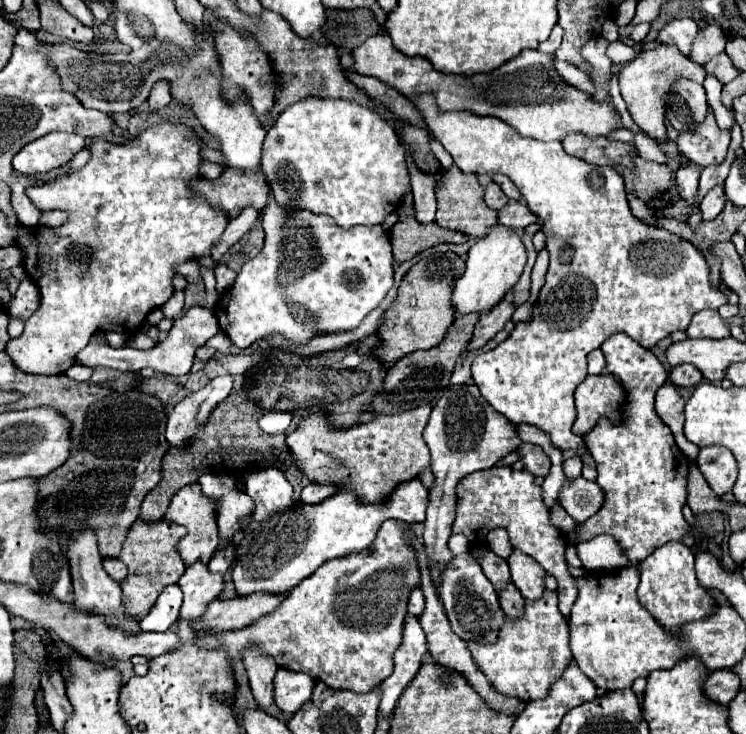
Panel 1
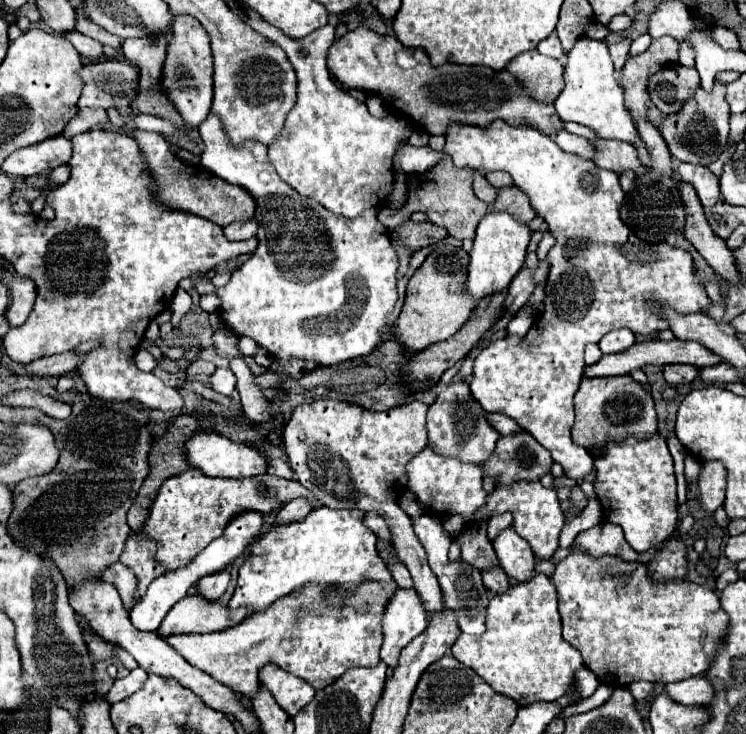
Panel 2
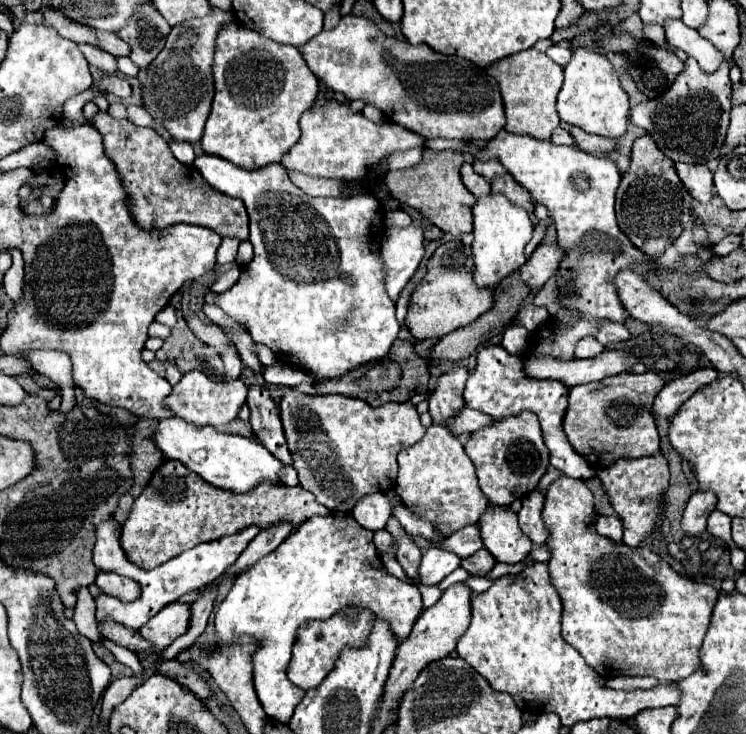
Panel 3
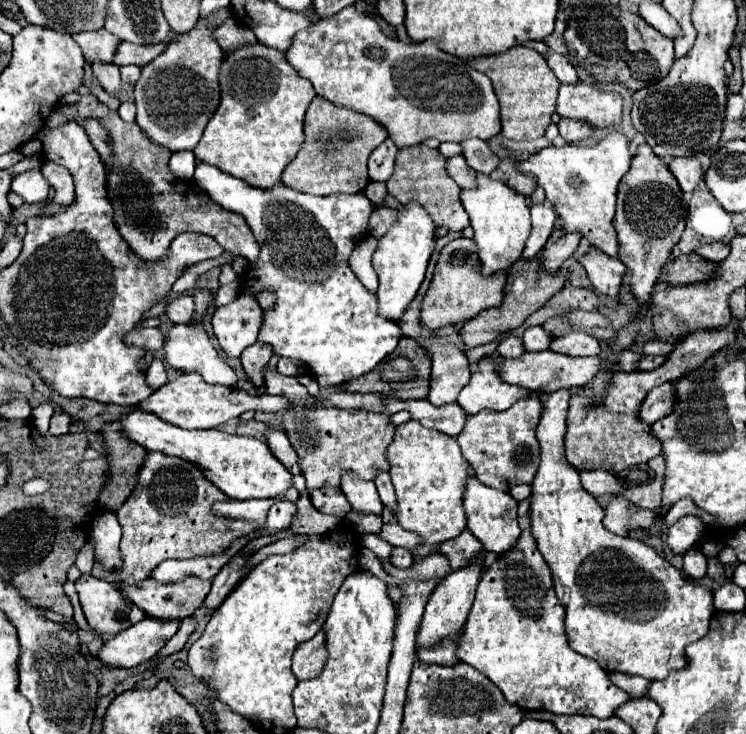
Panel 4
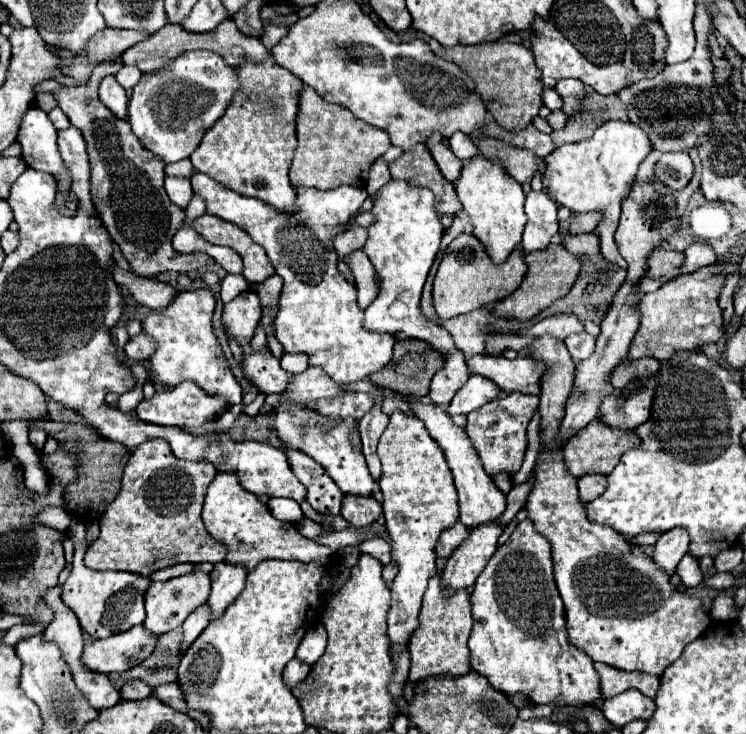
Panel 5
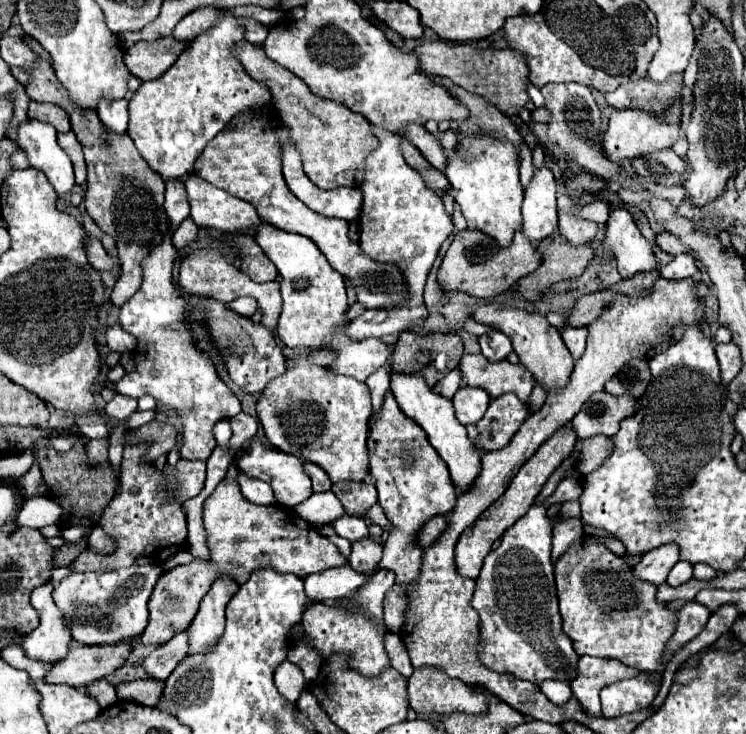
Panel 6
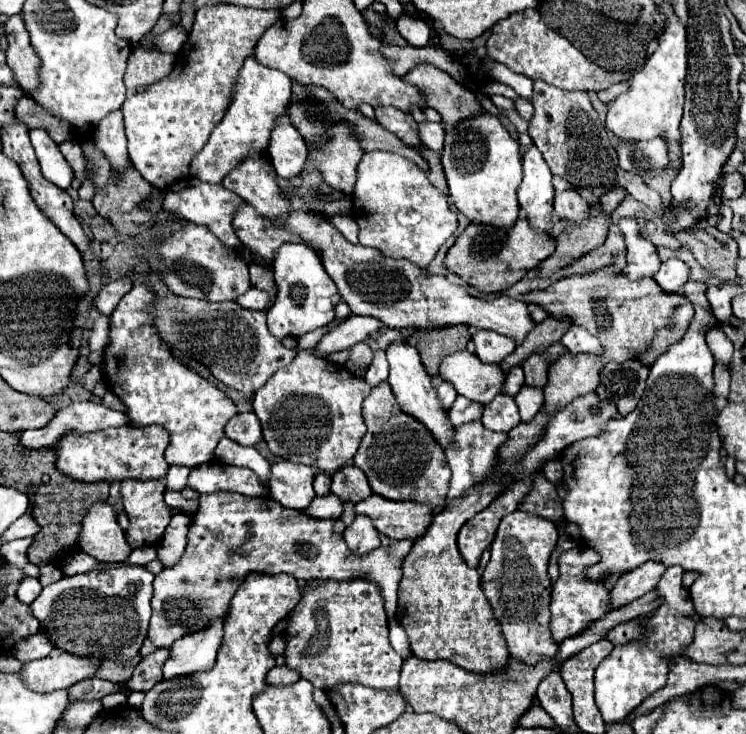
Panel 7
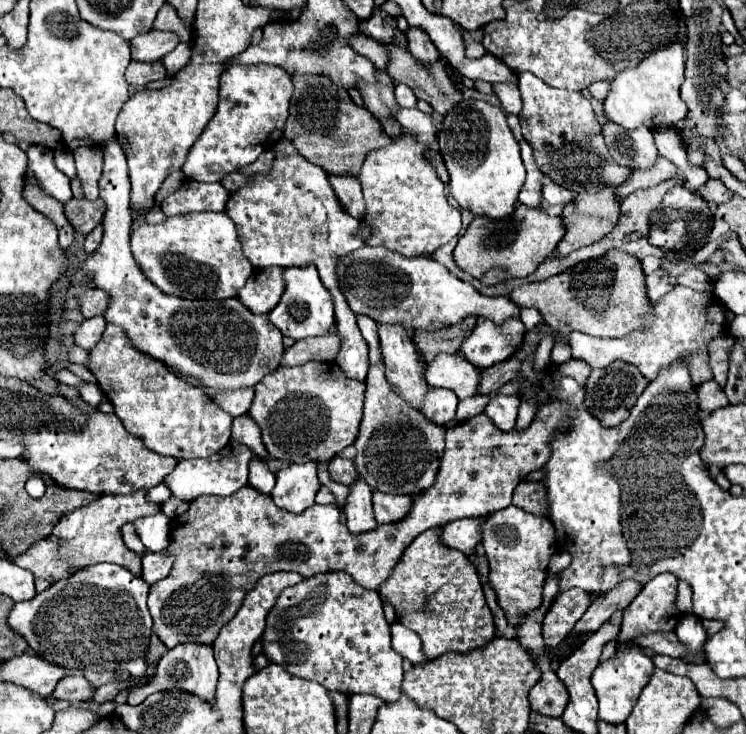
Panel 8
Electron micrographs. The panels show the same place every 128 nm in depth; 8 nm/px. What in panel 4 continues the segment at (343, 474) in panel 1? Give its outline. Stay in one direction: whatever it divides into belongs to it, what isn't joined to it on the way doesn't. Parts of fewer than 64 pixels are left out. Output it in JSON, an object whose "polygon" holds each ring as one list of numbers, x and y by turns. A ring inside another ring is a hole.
{"polygon":[[266,368,266,392,270,396,284,396,292,402,292,408,284,410,286,436,300,456,300,470,306,478,306,488,332,486,340,490,340,478,346,472,356,474,362,480,374,480,380,472,390,470,386,448,390,446,396,426,384,412,368,410,344,410,336,406,316,406,318,398,310,396,308,390,298,384,294,376,270,372],[396,548,394,554,392,554,392,566,396,568,408,568,412,566,412,552,406,550,406,548]]}

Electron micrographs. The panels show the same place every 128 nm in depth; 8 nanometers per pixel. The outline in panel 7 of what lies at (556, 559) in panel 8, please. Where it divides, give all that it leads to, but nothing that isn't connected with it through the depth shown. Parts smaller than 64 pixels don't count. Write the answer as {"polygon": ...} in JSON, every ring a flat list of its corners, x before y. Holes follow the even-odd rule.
{"polygon":[[572,548,560,556,560,560,558,560,560,576,554,582,552,604,550,604,552,638,556,642,562,642,570,636,578,636,590,624,594,624,596,620,600,620,602,616,606,616,612,610,612,604,610,604,612,586,606,580,594,582,594,580,586,578,586,568,590,568,592,564,598,564,598,562,600,562,600,554,594,552,592,548]]}

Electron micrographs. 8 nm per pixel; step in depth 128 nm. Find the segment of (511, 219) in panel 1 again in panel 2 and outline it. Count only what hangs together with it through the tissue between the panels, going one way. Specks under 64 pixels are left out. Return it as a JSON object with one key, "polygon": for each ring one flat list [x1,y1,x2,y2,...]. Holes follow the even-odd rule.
{"polygon":[[516,186,510,188,502,188,498,194,498,200,494,202,494,210,496,212,508,212,512,216,516,216,516,220,528,224,536,212,530,206,528,196,524,196,524,192,520,192]]}

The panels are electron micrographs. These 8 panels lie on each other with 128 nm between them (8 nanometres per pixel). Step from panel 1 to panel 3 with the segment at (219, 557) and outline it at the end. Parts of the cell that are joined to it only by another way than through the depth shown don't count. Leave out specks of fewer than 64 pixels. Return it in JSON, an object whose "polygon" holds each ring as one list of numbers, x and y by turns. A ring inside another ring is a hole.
{"polygon":[[214,584,210,590,206,590,204,594,200,594,200,596,194,600,194,604,192,604,190,630,188,630,184,636,176,638,176,640,170,644,170,648,164,648,164,652,162,652,162,658,164,658,164,660,176,658,178,652,182,652,184,648,188,648,188,646,204,632,204,628,206,628,206,624,208,624,208,616,210,616,212,608,214,608,216,586,218,586,218,584]]}

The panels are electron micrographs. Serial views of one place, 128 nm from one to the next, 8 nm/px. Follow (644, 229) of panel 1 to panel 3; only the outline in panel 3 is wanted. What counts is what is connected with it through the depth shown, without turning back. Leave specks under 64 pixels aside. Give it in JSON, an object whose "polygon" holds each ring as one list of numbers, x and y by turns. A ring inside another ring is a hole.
{"polygon":[[500,130,492,140,488,140,484,148,476,148,472,142,464,142,464,150,472,158,478,158,474,160,474,168,480,176,494,180,504,176,508,170,514,180,530,192,534,204,548,208,548,216,556,226,556,242,564,250,560,270,556,272,556,286,560,296,558,302,572,312,580,312,582,318,570,328,560,324,554,328,550,326,548,332,540,328,538,334,532,334,530,350,532,354,540,356,574,360,576,342,586,336,596,336,600,320,624,324,630,318,628,310,618,298,614,278,622,270,634,270,642,274,656,270,654,260,638,250,616,222,614,194,622,176,614,160,610,156,592,156,576,146,556,146,550,140,538,140,528,134,512,134,506,130],[488,344,488,346,480,348,478,364,476,364,474,372,468,376,466,390,464,390,466,406,480,410,484,414,496,416,498,420,508,418,508,416,518,416,524,410,534,412,542,426,544,444,550,450,550,464,570,478,580,478,580,480,592,478,596,470,588,466,584,456,580,456,576,450,572,450,572,444,568,442,564,428,562,428,562,420,564,420,564,414,568,408,568,388,556,380,538,380,538,378,528,376,524,372,526,356,530,356,530,354,528,352,526,354,508,354,502,344]]}

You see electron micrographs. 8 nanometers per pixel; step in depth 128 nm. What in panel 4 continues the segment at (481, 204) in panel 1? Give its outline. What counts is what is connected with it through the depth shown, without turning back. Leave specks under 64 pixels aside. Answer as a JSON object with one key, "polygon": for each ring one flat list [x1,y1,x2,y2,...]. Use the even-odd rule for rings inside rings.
{"polygon":[[424,144,402,148,396,158,394,174,390,176,386,186,390,196,394,196,400,204,418,202,420,206,424,206,436,226,446,226,448,230,456,230,456,232,462,232,466,226,470,226,468,214,460,202,462,188,448,176,446,158,438,150,432,150]]}

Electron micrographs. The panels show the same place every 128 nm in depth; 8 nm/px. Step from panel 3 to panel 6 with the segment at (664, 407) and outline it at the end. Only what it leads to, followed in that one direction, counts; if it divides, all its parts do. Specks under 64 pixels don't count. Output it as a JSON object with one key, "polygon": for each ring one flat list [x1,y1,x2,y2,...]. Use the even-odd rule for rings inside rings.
{"polygon":[[596,392,582,406,582,410,570,420,578,438,588,438,594,434,614,436,620,430,624,418,634,416,636,398,632,396,612,396,608,392]]}

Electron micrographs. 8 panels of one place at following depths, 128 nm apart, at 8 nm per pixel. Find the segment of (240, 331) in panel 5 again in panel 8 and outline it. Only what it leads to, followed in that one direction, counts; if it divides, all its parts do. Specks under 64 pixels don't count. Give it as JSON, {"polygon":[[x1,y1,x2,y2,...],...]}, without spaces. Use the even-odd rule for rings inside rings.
{"polygon":[[264,268,264,270,254,270,246,286,240,290,238,298,240,302,256,314,266,314,270,312,282,292,284,292,284,282,282,282,282,268]]}

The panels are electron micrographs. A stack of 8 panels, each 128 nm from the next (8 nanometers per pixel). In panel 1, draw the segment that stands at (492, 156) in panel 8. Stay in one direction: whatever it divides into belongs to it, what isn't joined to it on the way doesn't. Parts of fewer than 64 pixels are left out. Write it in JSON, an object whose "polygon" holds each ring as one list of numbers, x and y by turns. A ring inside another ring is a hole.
{"polygon":[[498,224,496,228,490,228,488,234,474,242,466,256,466,272,458,278,452,294,452,306,454,312,464,314,482,314,492,310,518,282,522,270,526,266,526,250,522,246,522,240,514,234,512,228,506,228]]}

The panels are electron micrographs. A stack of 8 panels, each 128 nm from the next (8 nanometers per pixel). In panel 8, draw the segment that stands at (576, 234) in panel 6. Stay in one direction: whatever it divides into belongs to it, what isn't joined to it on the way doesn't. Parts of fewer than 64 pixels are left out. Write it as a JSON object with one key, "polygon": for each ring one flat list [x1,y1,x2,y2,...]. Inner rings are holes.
{"polygon":[[544,178,544,200,548,204,568,204,574,200,574,194,558,184,554,184,550,178]]}

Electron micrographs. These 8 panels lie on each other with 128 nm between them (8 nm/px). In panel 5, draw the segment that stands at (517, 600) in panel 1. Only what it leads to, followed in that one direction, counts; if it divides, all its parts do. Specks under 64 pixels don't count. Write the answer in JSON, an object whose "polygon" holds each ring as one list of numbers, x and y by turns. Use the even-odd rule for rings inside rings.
{"polygon":[[456,522,456,526,440,534,440,540,436,544,436,554,440,558,450,558,452,552,458,548,458,544,462,544,466,538,468,538,468,528,462,522]]}

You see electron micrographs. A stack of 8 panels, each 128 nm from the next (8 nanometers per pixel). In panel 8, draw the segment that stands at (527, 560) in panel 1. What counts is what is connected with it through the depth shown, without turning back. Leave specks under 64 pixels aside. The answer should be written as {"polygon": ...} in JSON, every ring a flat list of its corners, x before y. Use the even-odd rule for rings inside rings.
{"polygon":[[378,324,378,334,390,386,400,394,406,404,420,410,430,386,424,380,424,364,418,360,414,342,406,336,404,326,400,324]]}

